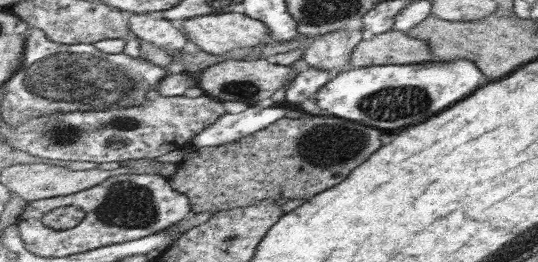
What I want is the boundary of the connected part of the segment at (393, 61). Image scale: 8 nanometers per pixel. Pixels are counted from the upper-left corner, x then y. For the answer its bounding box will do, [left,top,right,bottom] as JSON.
[350,30,436,68]

